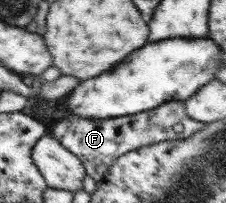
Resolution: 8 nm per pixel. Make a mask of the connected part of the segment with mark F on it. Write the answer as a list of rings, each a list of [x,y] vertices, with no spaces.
[[[173,100],[148,111],[108,119],[86,119],[70,115],[55,123],[52,137],[80,161],[86,175],[98,181],[120,155],[148,144],[184,139],[204,126],[205,123],[186,115],[183,102]]]

